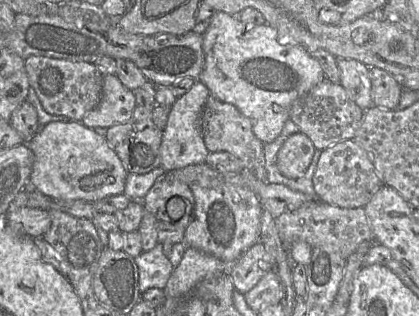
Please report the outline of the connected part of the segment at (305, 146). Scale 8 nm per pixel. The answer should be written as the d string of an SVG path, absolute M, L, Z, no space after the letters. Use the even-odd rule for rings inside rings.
M301 132L292 134L278 151L278 170L287 178L300 178L308 169L314 152L315 147L309 137Z

